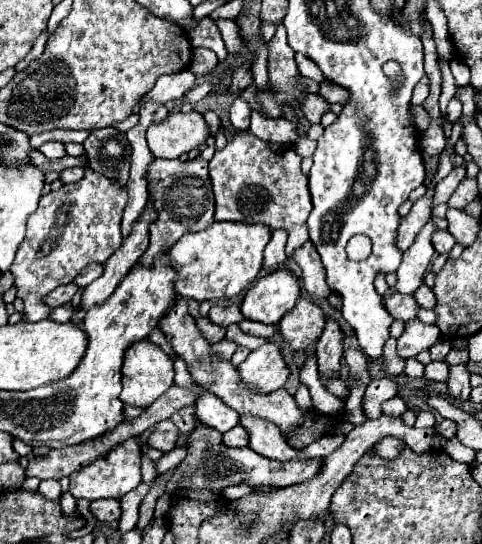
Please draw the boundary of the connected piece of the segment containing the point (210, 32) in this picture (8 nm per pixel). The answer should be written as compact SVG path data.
M204 18L200 20L200 24L190 32L188 30L188 40L192 46L204 46L204 48L210 48L216 52L216 56L224 62L224 58L228 56L226 52L226 46L222 42L222 36L220 36L220 30L216 26L214 20L210 18Z

